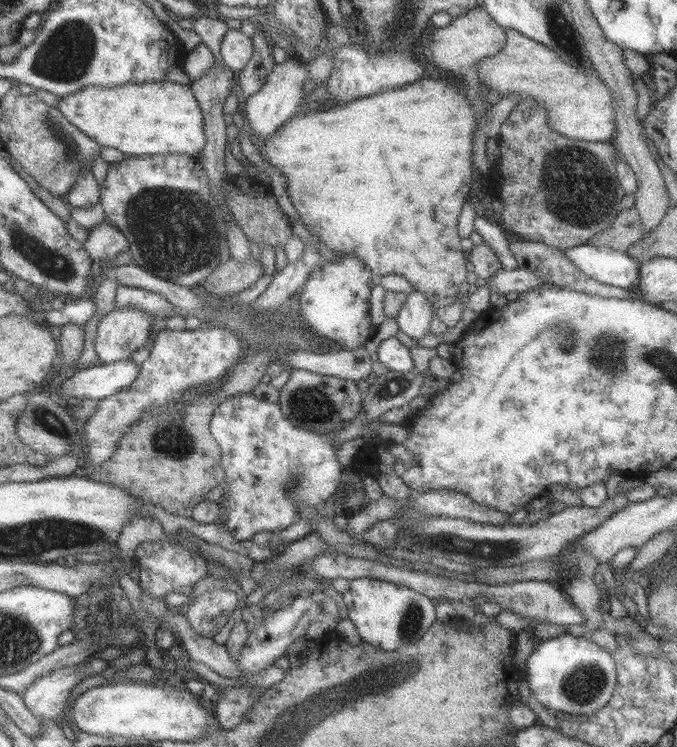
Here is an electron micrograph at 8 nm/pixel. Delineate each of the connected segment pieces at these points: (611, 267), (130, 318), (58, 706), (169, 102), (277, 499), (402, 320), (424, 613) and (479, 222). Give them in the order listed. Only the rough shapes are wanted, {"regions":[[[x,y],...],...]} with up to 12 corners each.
{"regions":[[[606,246],[564,255],[603,285],[634,290],[639,262]],[[116,308],[98,325],[97,363],[143,348],[153,315]],[[91,657],[34,682],[25,703],[40,719],[65,714],[69,696],[99,681],[109,662]],[[89,85],[61,112],[126,156],[204,152],[190,85]],[[226,398],[210,430],[235,539],[285,530],[342,482],[334,431]],[[411,290],[394,318],[399,333],[424,340],[434,311]],[[355,578],[342,592],[361,641],[417,643],[437,619],[432,599]],[[475,216],[473,225],[503,269],[518,267],[507,233],[493,218]]]}

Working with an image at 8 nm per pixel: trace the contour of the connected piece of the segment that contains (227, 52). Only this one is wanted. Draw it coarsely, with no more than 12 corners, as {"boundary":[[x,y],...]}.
{"boundary":[[229,29],[222,60],[237,74],[250,63],[251,37]]}

